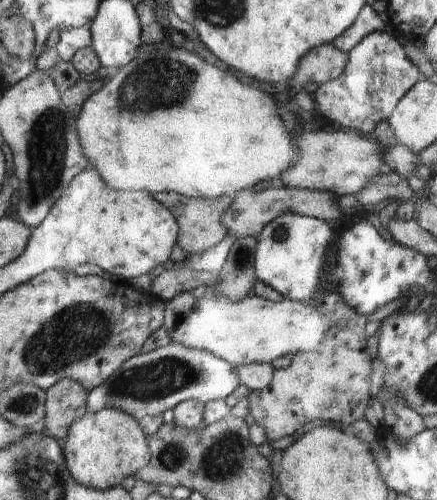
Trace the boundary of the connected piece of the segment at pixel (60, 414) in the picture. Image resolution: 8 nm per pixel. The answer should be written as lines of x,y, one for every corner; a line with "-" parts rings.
73,379
57,381
46,392
45,417
41,422
46,433
59,443
67,438
73,421
85,416
87,393

